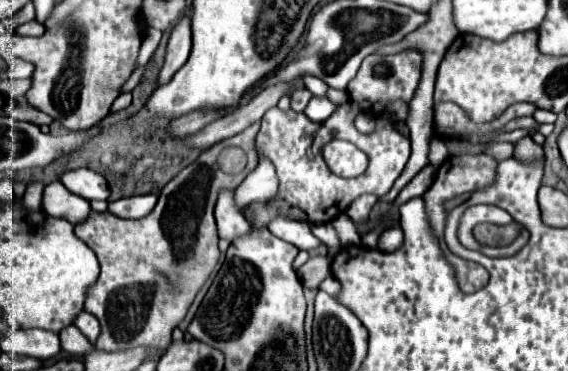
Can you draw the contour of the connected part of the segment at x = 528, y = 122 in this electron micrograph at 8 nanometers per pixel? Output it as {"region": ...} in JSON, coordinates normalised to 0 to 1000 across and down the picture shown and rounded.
{"region":[[[914,315],[914,321],[903,321],[893,332],[893,342],[886,353],[903,353],[903,348],[928,348],[931,353],[931,369],[945,353],[945,326],[938,315]]]}

